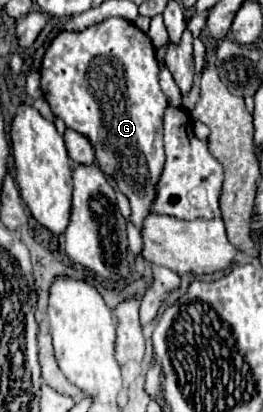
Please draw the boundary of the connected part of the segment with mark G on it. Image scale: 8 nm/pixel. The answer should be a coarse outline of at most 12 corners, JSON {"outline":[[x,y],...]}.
{"outline":[[122,17],[50,43],[54,115],[140,229],[164,165],[152,41]]}

